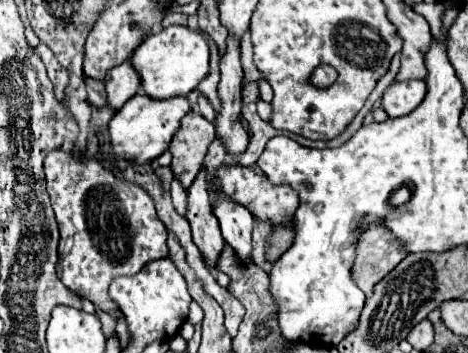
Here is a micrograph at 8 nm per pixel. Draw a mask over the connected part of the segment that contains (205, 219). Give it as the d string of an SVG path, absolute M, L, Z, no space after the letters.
M203 168L189 188L189 210L187 220L193 230L193 242L203 254L207 266L217 264L217 254L223 250L223 236L219 222L211 212L211 202L207 194L207 170Z

